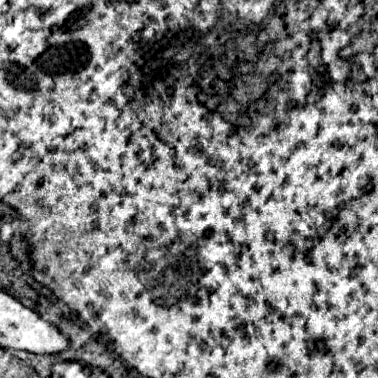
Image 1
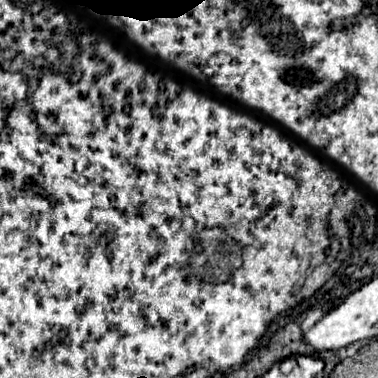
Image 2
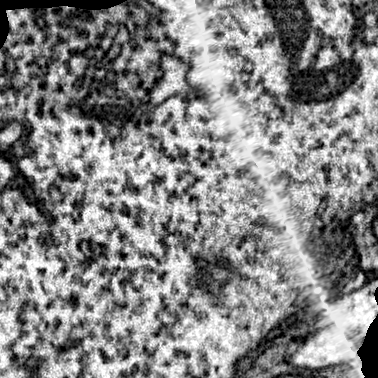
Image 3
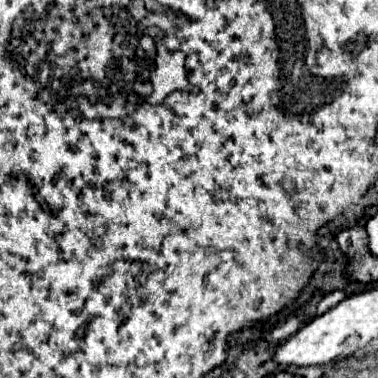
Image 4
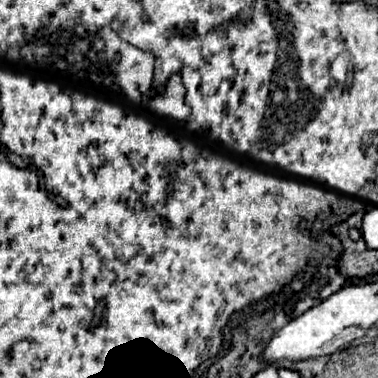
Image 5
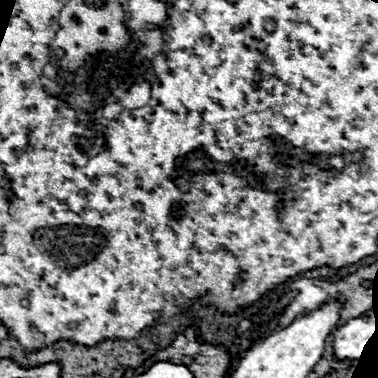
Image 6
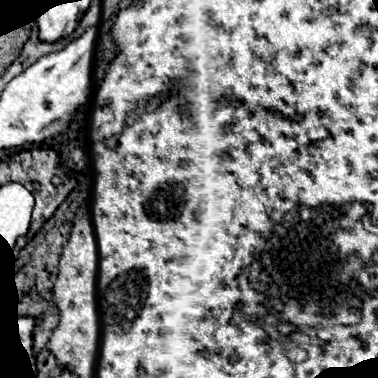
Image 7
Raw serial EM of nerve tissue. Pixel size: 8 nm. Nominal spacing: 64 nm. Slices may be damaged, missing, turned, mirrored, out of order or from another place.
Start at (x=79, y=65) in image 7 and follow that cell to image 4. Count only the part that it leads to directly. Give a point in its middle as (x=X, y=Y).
(x=351, y=324)

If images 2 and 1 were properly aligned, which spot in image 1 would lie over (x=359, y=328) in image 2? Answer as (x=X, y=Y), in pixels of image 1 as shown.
(x=24, y=338)

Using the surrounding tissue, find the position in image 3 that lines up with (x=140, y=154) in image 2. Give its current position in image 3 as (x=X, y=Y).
(x=136, y=172)

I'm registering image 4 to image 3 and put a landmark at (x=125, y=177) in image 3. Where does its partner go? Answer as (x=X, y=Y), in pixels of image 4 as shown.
(x=123, y=170)

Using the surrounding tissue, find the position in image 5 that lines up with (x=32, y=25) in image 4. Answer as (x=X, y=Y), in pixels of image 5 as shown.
(x=23, y=49)

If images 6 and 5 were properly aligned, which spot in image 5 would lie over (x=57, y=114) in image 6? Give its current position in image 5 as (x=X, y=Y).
(x=161, y=57)

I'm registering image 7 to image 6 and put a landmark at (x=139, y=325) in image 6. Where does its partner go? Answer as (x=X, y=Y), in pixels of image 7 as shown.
(x=66, y=242)

